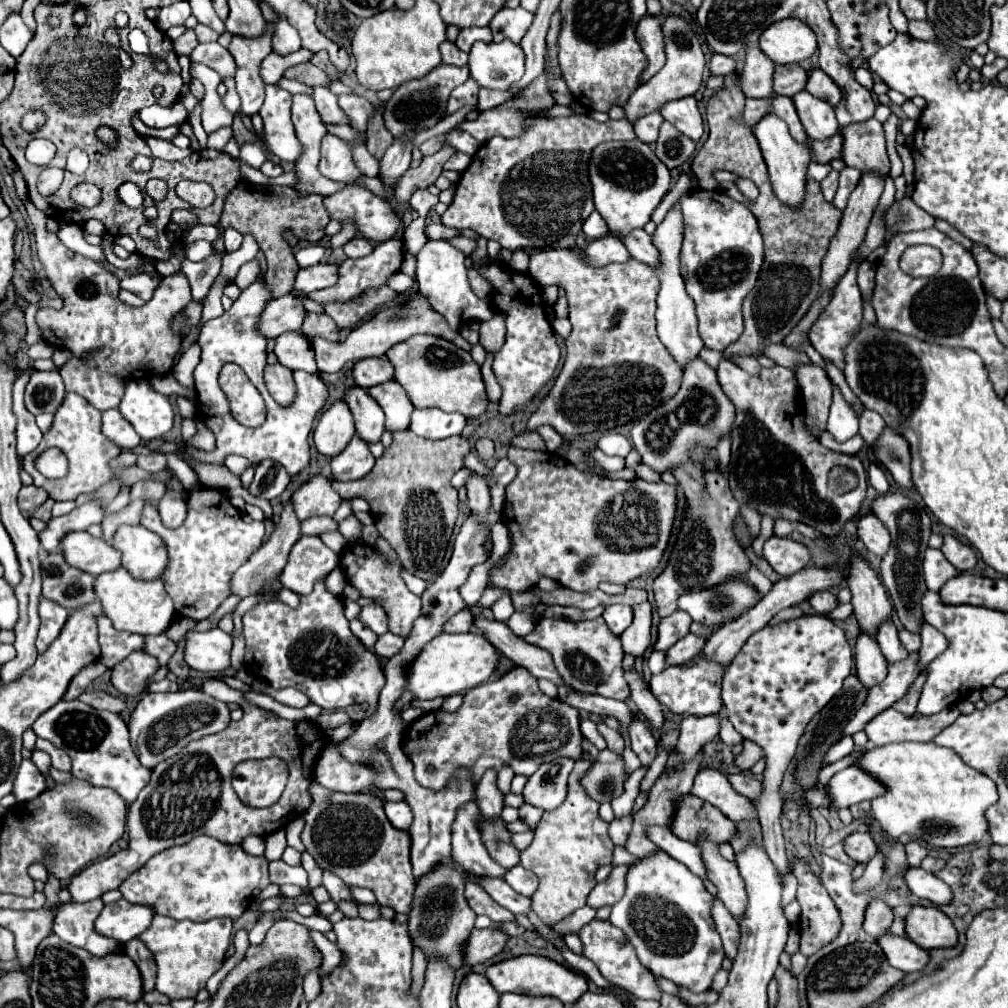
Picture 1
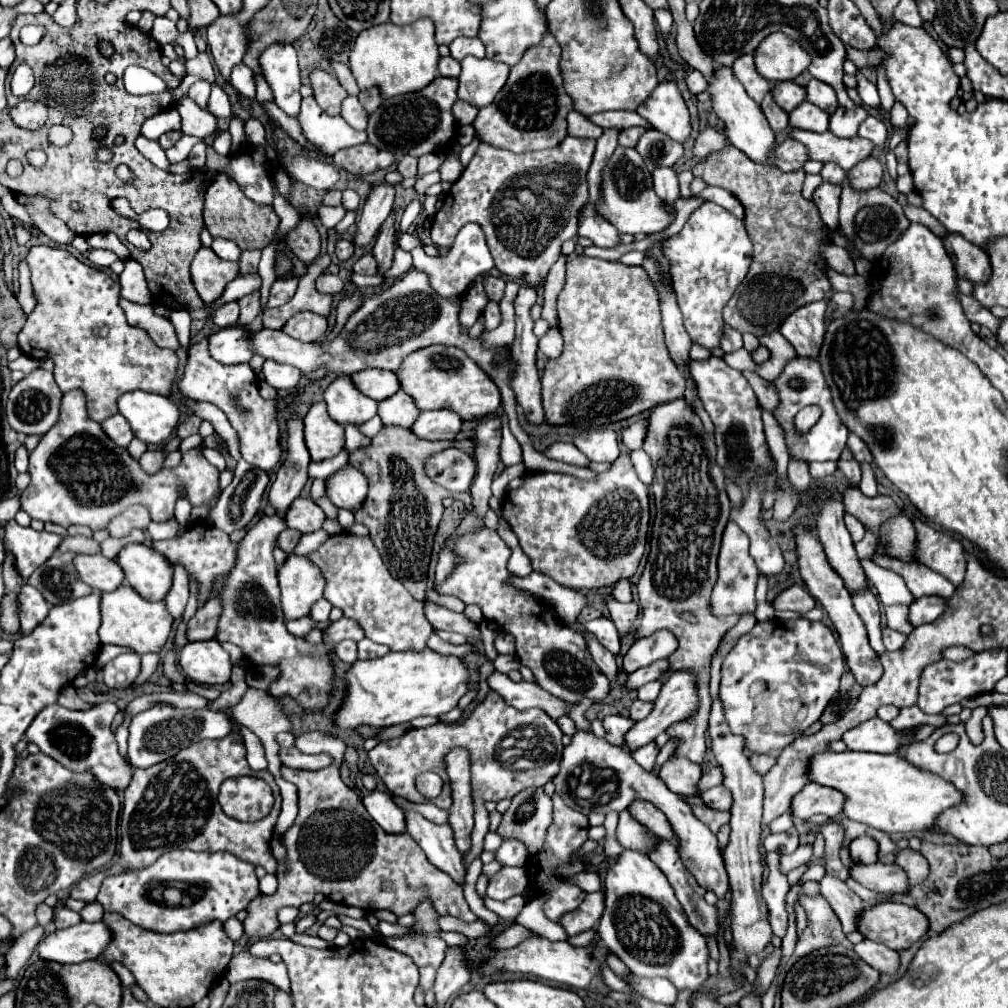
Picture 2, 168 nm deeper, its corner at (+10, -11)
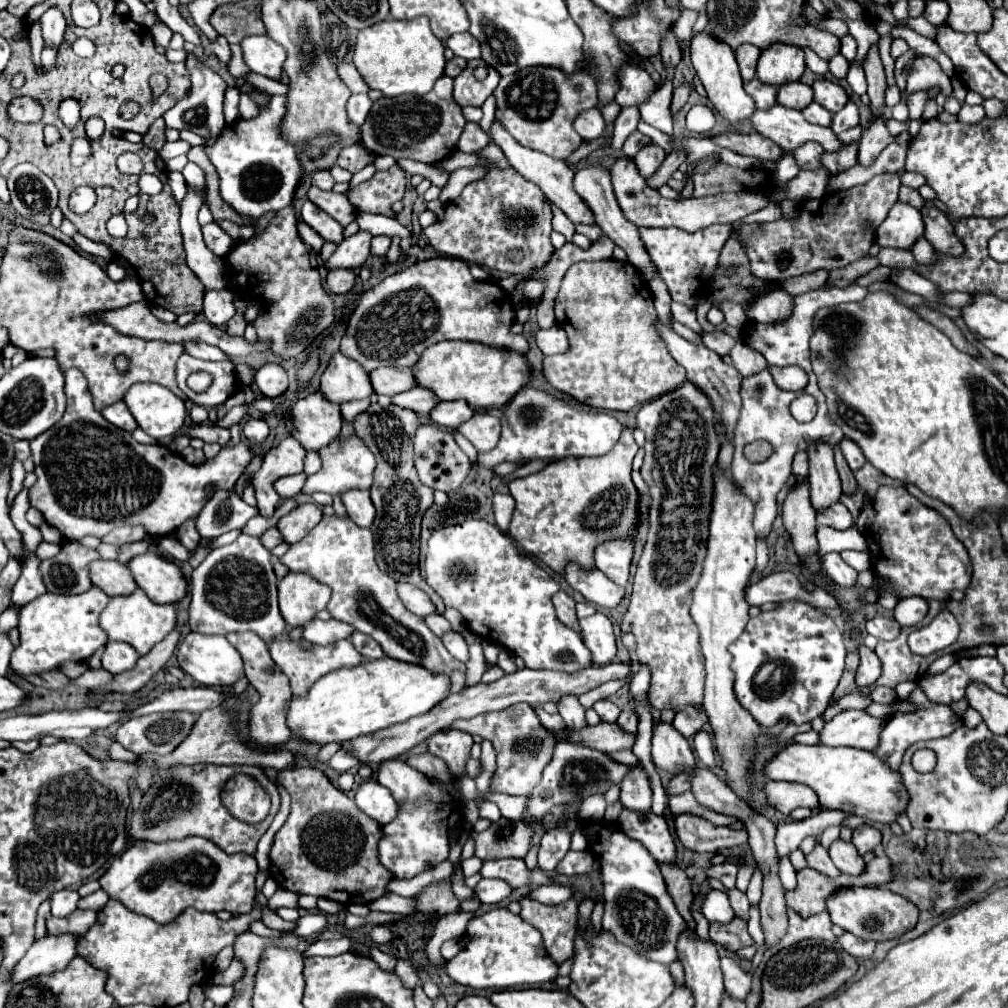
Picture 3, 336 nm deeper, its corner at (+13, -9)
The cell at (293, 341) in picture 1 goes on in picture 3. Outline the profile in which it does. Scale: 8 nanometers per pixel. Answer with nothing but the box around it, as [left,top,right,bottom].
[254,363,288,399]

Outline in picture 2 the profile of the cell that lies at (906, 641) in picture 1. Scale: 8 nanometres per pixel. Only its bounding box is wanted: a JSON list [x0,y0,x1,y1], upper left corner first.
[883,627,907,651]

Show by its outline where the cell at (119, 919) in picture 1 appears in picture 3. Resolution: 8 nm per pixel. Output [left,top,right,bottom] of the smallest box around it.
[12,935,78,983]

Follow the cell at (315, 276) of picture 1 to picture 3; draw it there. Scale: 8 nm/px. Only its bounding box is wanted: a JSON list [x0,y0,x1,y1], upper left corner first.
[326,269,356,295]

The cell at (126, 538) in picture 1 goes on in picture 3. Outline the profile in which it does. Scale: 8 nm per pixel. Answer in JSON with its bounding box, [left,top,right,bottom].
[128,551,188,603]

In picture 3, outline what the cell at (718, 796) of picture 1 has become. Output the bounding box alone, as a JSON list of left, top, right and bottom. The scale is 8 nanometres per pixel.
[652,721,694,775]

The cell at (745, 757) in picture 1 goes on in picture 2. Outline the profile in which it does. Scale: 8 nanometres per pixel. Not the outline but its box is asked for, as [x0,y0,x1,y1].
[699,767,723,791]

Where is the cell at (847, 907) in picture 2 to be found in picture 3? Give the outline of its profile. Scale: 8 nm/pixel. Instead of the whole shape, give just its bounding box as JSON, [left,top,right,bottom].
[806,841,840,877]

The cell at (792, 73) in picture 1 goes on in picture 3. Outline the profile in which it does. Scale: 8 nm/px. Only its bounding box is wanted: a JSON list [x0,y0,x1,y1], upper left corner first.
[778,83,814,111]

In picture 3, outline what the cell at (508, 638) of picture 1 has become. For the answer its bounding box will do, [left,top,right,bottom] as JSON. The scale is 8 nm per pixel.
[398,581,434,617]

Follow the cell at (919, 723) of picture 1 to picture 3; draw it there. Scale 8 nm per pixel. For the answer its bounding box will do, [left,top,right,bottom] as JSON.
[818,709,884,751]

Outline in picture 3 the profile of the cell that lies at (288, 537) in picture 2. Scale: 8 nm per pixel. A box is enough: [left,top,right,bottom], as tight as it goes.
[260,527,282,549]

